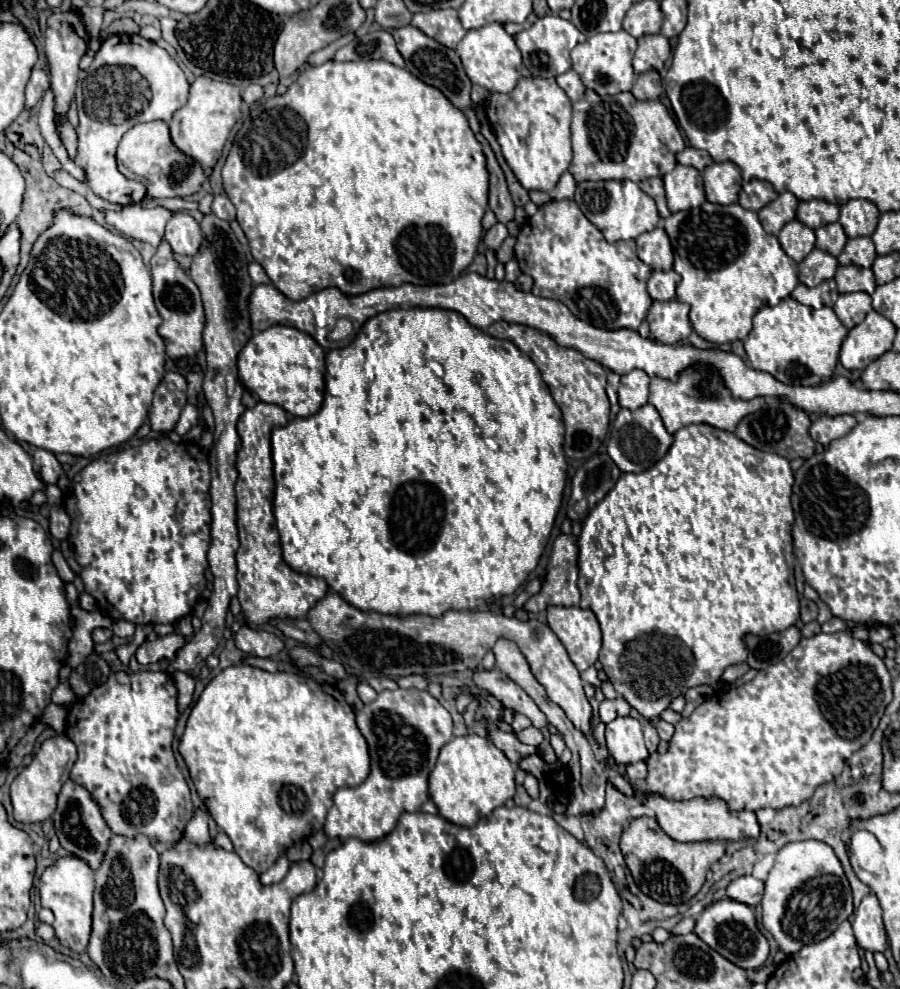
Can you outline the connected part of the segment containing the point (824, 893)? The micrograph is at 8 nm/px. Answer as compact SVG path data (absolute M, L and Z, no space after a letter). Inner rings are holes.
M796 841L784 845L766 879L762 897L762 925L772 933L786 955L804 945L830 937L852 915L852 891L832 847L820 841Z

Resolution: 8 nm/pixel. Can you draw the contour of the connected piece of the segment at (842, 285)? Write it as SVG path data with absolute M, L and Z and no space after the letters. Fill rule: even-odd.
M840 265L834 277L840 293L852 293L852 291L864 291L860 283L860 269L856 265Z

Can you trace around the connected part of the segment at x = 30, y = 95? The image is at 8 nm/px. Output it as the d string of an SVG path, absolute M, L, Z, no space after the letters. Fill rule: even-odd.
M34 69L32 77L30 77L28 85L26 85L26 107L28 109L34 107L48 89L50 89L48 73L44 69Z

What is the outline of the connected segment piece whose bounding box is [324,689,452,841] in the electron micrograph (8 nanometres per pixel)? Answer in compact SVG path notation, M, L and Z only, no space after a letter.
M396 689L396 691L382 691L378 697L364 705L356 713L358 729L362 731L364 739L368 741L370 749L370 775L358 787L344 787L338 789L332 797L334 805L328 811L324 831L328 837L358 837L364 841L376 841L388 835L396 825L400 813L404 811L418 811L420 805L428 799L428 775L434 769L438 751L452 739L452 717L450 713L428 693L420 689Z

